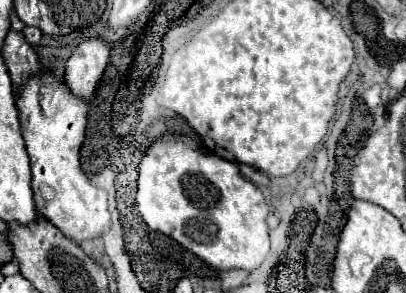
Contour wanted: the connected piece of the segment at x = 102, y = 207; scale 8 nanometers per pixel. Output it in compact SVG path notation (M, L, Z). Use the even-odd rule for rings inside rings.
M46 70L46 76L28 80L28 86L20 90L16 106L20 110L22 136L32 166L32 190L36 210L76 244L104 236L112 226L106 192L92 186L80 166L80 146L84 142L88 104L80 98L74 98L64 82L58 82L54 74ZM40 184L48 184L50 188L54 188L56 196L52 202L42 200L38 190Z

